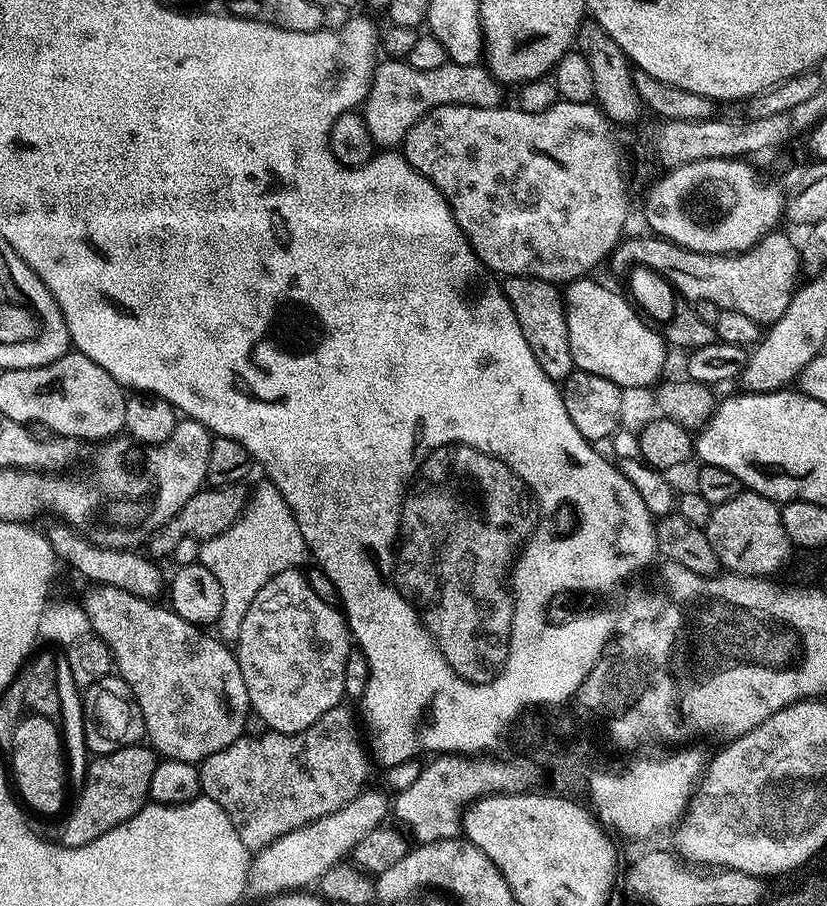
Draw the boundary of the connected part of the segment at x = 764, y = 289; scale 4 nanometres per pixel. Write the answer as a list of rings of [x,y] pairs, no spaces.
[[[780,231],[769,232],[747,252],[726,256],[691,252],[655,234],[636,236],[633,240],[624,238],[616,245],[610,264],[623,274],[637,266],[649,268],[664,276],[685,301],[714,302],[722,310],[738,310],[738,314],[746,314],[746,318],[754,318],[754,322],[770,326],[786,314],[786,306],[790,306],[792,293],[798,287],[796,276],[801,275],[797,245]]]

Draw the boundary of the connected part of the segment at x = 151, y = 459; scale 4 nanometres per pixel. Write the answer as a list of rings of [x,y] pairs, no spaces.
[[[180,418],[177,419],[174,434],[167,444],[148,446],[148,484],[152,484],[152,500],[156,500],[156,516],[152,516],[152,512],[148,512],[148,524],[156,524],[160,528],[166,521],[180,513],[182,506],[186,506],[186,502],[190,502],[194,493],[205,487],[213,439],[213,433],[209,432],[208,427],[202,422]]]

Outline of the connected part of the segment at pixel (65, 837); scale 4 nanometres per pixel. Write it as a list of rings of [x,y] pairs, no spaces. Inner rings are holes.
[[[143,743],[131,744],[105,756],[96,756],[88,765],[84,784],[78,788],[80,797],[58,836],[59,843],[66,848],[86,846],[86,842],[94,842],[94,838],[106,834],[106,830],[138,814],[138,810],[149,803],[150,780],[157,761],[157,753]]]

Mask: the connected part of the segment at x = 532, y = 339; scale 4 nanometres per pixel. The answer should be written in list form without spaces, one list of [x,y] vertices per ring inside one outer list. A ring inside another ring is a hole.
[[[504,276],[502,287],[504,297],[518,318],[518,326],[522,326],[526,343],[534,350],[534,358],[538,358],[538,366],[546,370],[549,378],[562,382],[574,370],[574,365],[561,289],[537,276]]]

